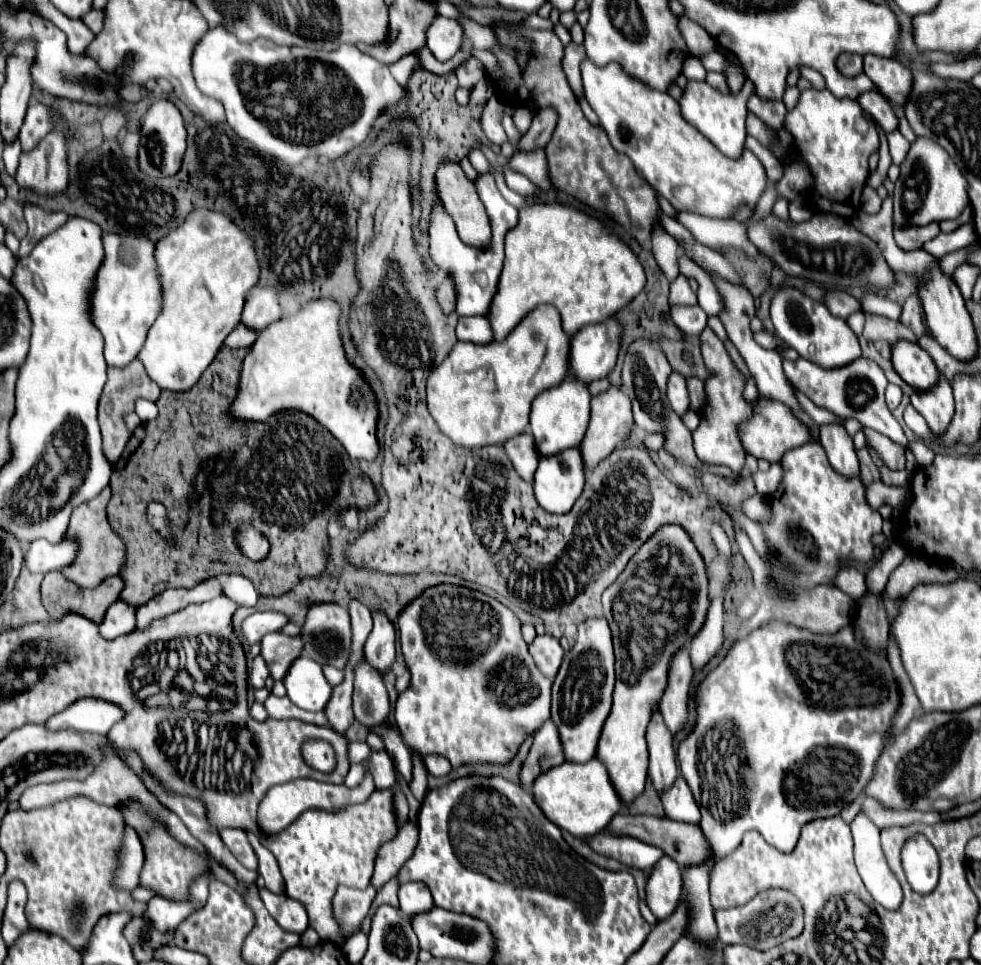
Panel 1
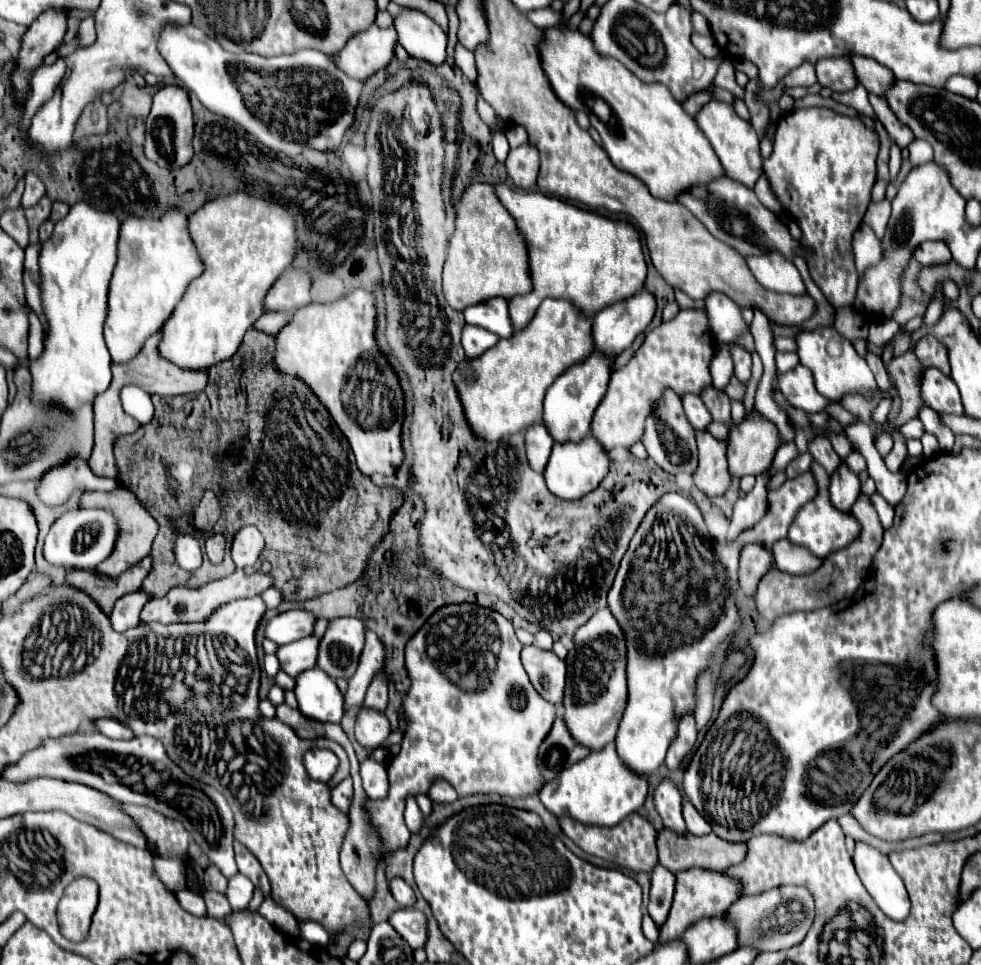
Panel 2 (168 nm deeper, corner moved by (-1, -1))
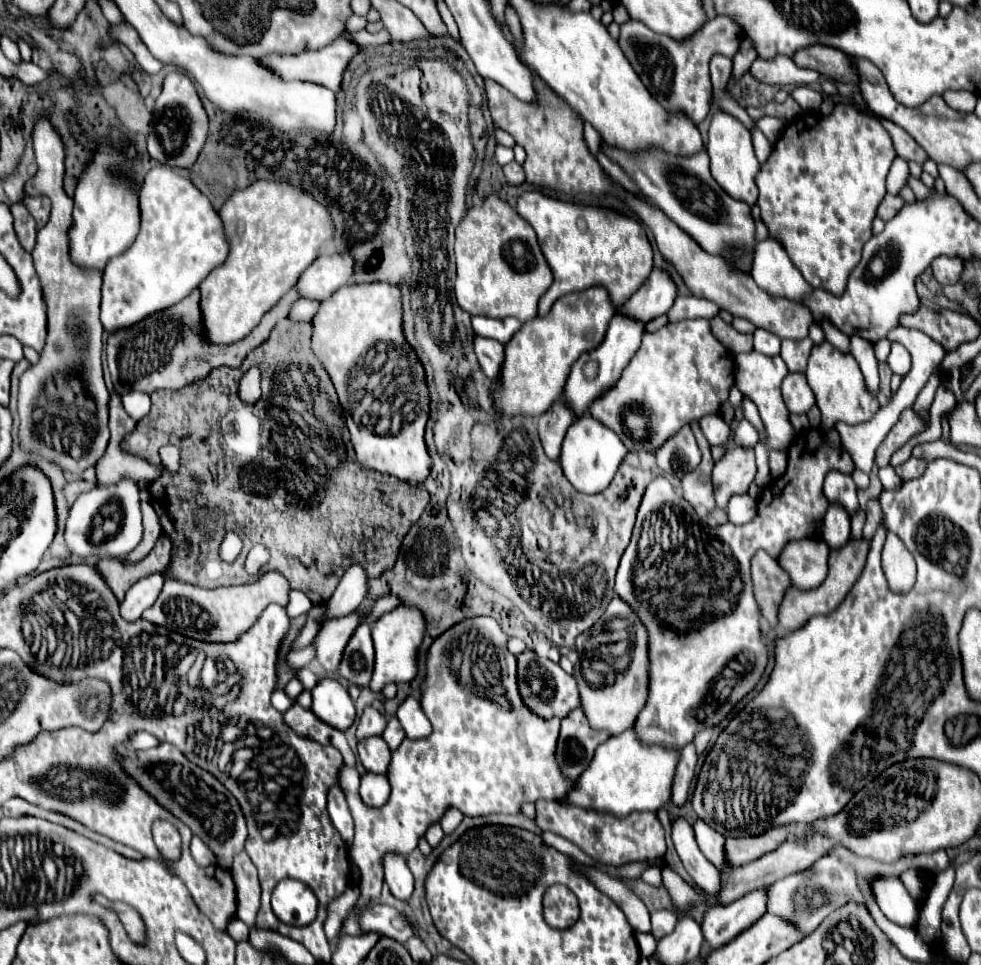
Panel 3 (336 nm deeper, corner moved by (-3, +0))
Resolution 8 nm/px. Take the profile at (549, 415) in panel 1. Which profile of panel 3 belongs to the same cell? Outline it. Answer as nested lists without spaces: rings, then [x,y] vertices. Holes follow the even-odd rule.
[[[617,312],[613,316],[613,320],[609,322],[609,330],[605,334],[605,340],[601,342],[599,348],[595,348],[593,352],[585,352],[571,368],[569,380],[565,384],[565,392],[563,392],[563,400],[575,410],[577,416],[583,416],[587,412],[587,408],[591,406],[591,402],[595,398],[599,398],[605,390],[609,390],[621,376],[623,368],[629,364],[629,360],[633,358],[635,350],[639,350],[639,342],[645,334],[645,324],[639,320],[631,320],[627,314]],[[585,364],[595,364],[595,372],[593,374],[585,374]]]

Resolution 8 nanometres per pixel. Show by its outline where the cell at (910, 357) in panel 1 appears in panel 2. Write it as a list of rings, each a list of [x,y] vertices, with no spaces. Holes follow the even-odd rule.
[[[929,367],[923,369],[923,375],[919,379],[921,387],[921,399],[925,405],[935,409],[937,413],[955,413],[963,415],[963,403],[957,385],[951,377],[947,377],[943,371]]]

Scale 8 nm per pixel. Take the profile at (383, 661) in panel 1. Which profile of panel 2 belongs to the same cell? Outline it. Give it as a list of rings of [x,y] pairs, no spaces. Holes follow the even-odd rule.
[[[385,669],[377,671],[377,675],[373,677],[373,683],[367,689],[367,697],[365,697],[363,705],[385,711],[385,707],[387,707],[387,685],[389,685],[389,677],[387,677]]]

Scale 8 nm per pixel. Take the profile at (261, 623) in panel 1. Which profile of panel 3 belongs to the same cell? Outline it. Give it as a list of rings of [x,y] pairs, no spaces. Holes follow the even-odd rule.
[[[351,564],[351,568],[343,574],[337,590],[327,602],[327,618],[337,618],[349,612],[355,612],[363,598],[367,596],[369,576],[361,564]]]

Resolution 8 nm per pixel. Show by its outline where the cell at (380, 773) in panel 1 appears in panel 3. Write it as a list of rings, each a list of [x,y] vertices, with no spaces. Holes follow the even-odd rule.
[[[363,774],[361,776],[361,800],[363,804],[371,806],[371,808],[379,808],[389,800],[389,782],[387,776],[379,776],[379,774]]]

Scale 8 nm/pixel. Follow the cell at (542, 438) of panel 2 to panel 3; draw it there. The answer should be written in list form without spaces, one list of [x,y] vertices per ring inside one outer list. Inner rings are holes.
[[[555,402],[549,412],[541,414],[537,420],[537,428],[539,428],[539,438],[541,444],[545,448],[545,454],[551,460],[559,458],[559,450],[561,450],[561,442],[567,434],[567,428],[571,426],[571,422],[575,422],[577,414],[563,402]]]

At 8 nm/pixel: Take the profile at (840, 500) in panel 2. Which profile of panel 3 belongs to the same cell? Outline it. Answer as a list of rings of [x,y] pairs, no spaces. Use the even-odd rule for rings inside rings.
[[[833,504],[825,514],[821,540],[829,546],[829,550],[839,550],[849,542],[849,528],[851,528],[849,514],[841,506]]]

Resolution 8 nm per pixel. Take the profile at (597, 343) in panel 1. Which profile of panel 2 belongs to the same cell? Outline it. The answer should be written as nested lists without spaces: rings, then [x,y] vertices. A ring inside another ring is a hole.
[[[641,291],[625,301],[619,301],[615,305],[609,305],[605,309],[601,309],[597,315],[593,315],[591,323],[591,337],[593,337],[593,349],[599,351],[601,355],[609,357],[609,359],[615,359],[621,351],[625,351],[627,347],[633,345],[635,337],[651,323],[655,315],[655,299],[651,293],[647,291]]]

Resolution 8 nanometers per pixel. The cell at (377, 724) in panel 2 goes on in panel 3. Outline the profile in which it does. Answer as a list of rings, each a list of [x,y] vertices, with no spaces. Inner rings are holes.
[[[367,738],[359,746],[359,760],[367,772],[373,774],[387,774],[391,762],[391,750],[383,738]]]

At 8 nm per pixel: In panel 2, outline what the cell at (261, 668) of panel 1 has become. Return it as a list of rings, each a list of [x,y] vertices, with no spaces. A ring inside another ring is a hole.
[[[266,654],[264,657],[264,670],[270,678],[275,678],[280,670],[280,663],[274,654]]]

